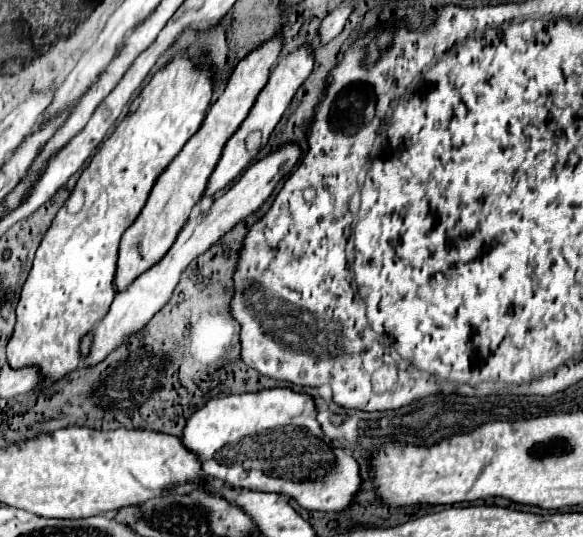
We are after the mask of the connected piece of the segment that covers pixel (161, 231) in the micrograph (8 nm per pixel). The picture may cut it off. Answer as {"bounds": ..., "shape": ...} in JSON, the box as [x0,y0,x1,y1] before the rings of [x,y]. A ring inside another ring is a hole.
{"bounds":[115,37,281,291],"shape":[[[273,37],[271,41],[267,41],[267,45],[259,47],[257,51],[249,53],[249,57],[239,61],[223,95],[211,105],[197,135],[189,139],[189,145],[185,145],[181,149],[181,153],[173,159],[173,165],[169,165],[169,169],[165,169],[165,173],[161,173],[141,215],[123,233],[121,247],[119,247],[119,261],[117,261],[117,277],[115,277],[115,285],[119,287],[119,291],[127,289],[143,271],[147,271],[151,265],[155,265],[169,251],[177,233],[187,223],[193,207],[203,197],[207,181],[209,181],[211,173],[215,171],[217,161],[221,159],[221,151],[223,151],[225,143],[239,129],[243,119],[249,115],[259,91],[265,87],[267,77],[269,77],[269,69],[277,61],[279,51],[281,51],[281,41],[277,37]]]}

